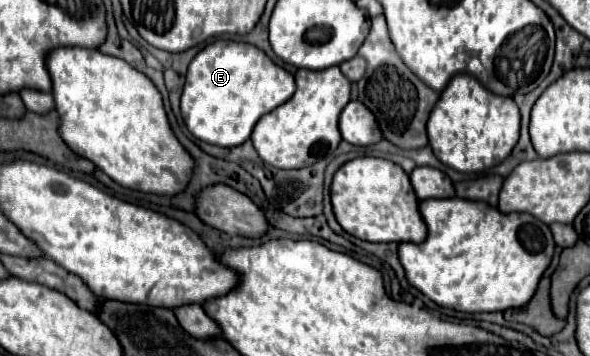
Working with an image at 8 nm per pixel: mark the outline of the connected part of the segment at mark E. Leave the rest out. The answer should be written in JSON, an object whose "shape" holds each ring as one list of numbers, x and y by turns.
{"shape":[[217,40,205,46,189,64,181,94,183,120,203,142,231,148,243,144,261,116,287,102,295,92,295,78,277,66,263,50,247,42]]}

